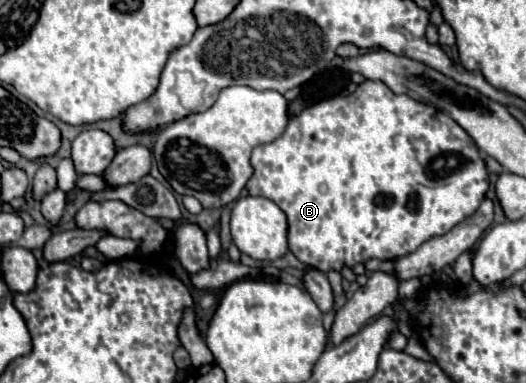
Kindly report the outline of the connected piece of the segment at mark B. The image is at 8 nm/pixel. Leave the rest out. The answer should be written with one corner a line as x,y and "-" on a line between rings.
363,81
351,95
345,97
333,97
321,103
315,103
307,109
303,109
297,117
293,117
281,137
277,137
273,143
259,145
253,149
251,165
255,167
253,177
247,183
249,195
255,197
267,197
271,199
279,209
285,211
289,221
289,249
291,253
301,261
307,263
323,273
335,269
341,271
341,267
353,267
355,263
365,263
367,259
397,259
407,253
413,253
421,243
431,239
433,235
443,235
449,229
453,229
457,223
467,219
477,211
481,205
481,199
485,197
489,189
489,175
485,169
485,161
475,147
475,143
469,139
469,135
453,121
449,115
423,105
411,97
397,95
385,87
381,81

